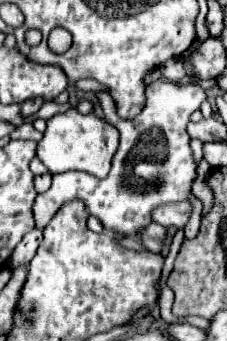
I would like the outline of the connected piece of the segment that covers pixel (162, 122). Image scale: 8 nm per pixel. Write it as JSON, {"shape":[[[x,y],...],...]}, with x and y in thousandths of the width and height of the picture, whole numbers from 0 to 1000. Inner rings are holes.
{"shape":[[[696,232],[643,261],[643,308],[617,343],[546,355],[511,337],[502,296],[476,273],[423,267],[423,290],[458,326],[458,349],[529,384],[529,431],[493,466],[476,519],[423,525],[388,507],[256,507],[229,519],[229,548],[203,566],[167,566],[141,625],[167,672],[194,672],[238,625],[300,589],[361,589],[396,630],[432,636],[467,677],[520,695],[608,695],[634,666],[670,654],[670,619],[731,595],[802,595],[846,572],[846,537],[863,525],[863,472],[837,437],[837,402],[819,367],[837,337],[907,290],[881,243],[775,249],[731,232]]]}

